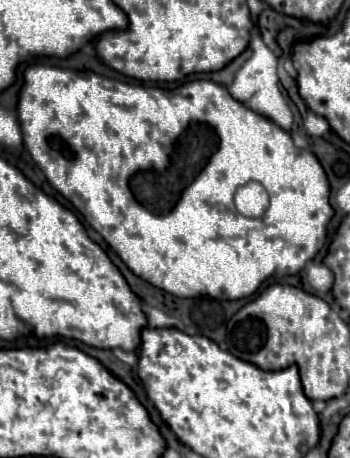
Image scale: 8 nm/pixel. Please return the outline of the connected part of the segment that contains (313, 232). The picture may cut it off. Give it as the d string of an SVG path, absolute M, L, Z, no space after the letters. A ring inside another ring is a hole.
M32 64L24 70L24 84L18 94L18 122L22 128L22 138L24 138L26 150L30 152L30 156L38 164L38 168L44 172L48 182L66 200L70 200L74 204L74 208L84 216L84 220L116 250L116 254L122 258L122 262L136 276L140 276L142 280L150 282L152 286L162 288L174 296L180 296L180 298L210 296L216 300L220 300L222 294L224 294L224 300L238 300L238 298L252 296L266 278L270 278L274 274L286 276L286 274L300 272L304 268L304 264L308 260L312 260L316 256L316 252L326 242L326 226L328 226L334 210L328 202L328 196L330 196L328 178L326 178L318 158L308 150L296 148L286 130L278 128L268 118L256 114L254 110L250 110L244 104L240 104L238 100L234 100L228 94L228 90L216 82L192 80L192 82L186 82L184 86L174 88L174 90L166 90L166 88L158 88L158 86L126 84L126 82L98 76L94 72L66 70L66 68L48 66L48 64ZM250 180L260 182L270 196L270 206L268 206L266 214L262 218L254 218L254 220L238 214L238 210L234 208L236 188Z

